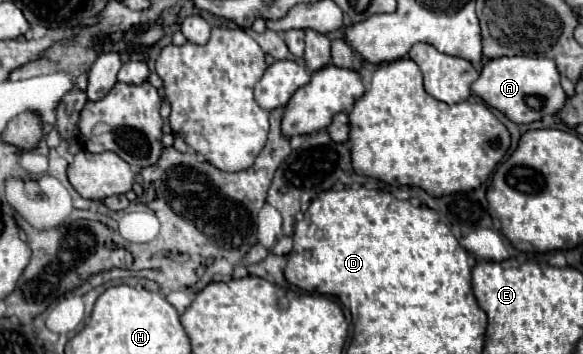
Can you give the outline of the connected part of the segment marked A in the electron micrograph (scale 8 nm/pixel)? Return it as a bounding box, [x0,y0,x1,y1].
[473,57,567,123]

